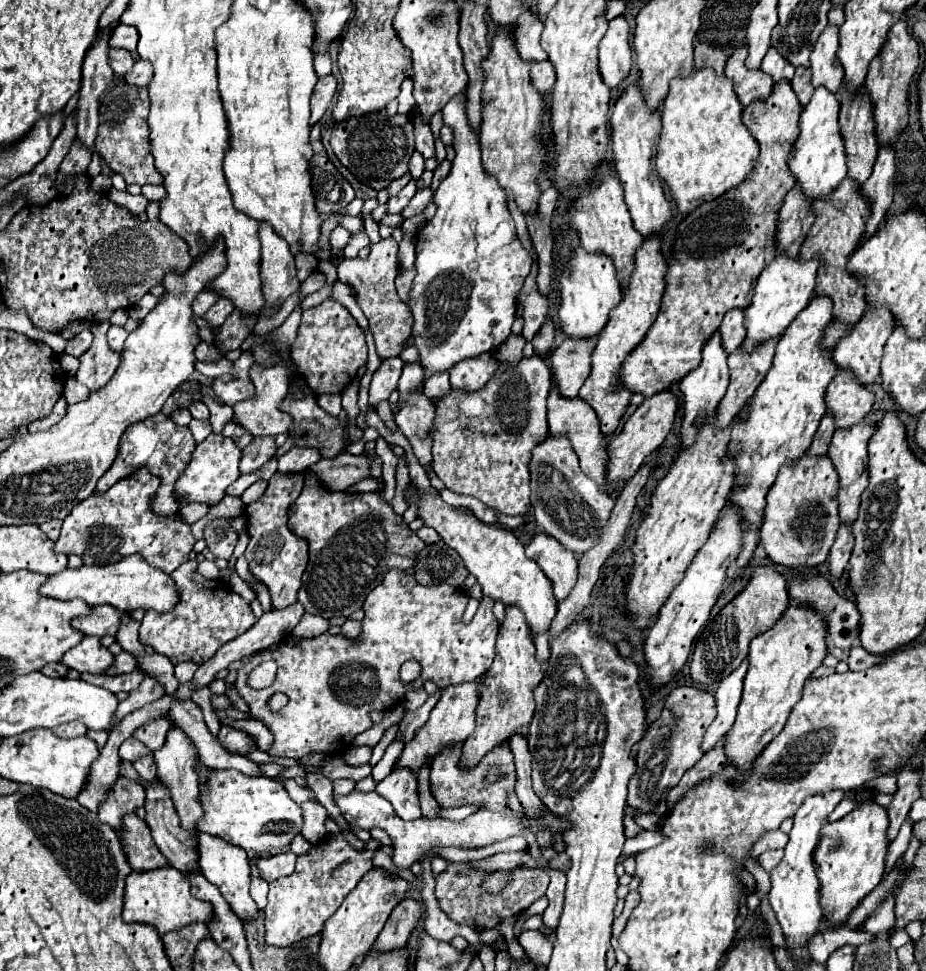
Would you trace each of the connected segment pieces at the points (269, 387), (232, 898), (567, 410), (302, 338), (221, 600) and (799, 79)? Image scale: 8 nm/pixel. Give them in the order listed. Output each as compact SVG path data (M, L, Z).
M277 363L269 369L261 369L251 367L251 381L255 385L255 395L251 399L239 401L233 405L233 421L241 423L241 427L245 427L245 431L249 431L253 437L261 437L261 435L279 435L279 433L287 433L287 429L291 427L291 419L287 413L283 413L279 409L283 397L287 395L287 387L289 387L289 377L291 371L285 369L285 365Z
M201 833L199 835L199 865L201 865L201 873L205 875L205 879L209 879L209 883L213 883L215 887L219 887L221 895L227 899L227 903L231 905L231 911L241 919L241 921L253 921L259 915L259 909L255 905L255 901L249 895L249 883L251 883L251 871L249 871L249 859L247 853L241 847L235 847L231 843L225 843L223 839L217 839L213 835Z
M551 391L551 395L547 398L547 425L549 425L551 435L565 435L571 441L573 451L579 457L583 473L589 479L593 479L597 485L603 485L605 483L605 463L607 463L607 439L605 435L601 435L599 419L595 411L579 397L565 399L557 395L557 391Z
M327 299L321 305L303 311L297 339L291 345L291 357L317 395L341 393L355 379L357 369L367 363L367 343L349 311L335 299Z
M187 561L171 573L179 591L177 607L169 613L147 611L139 627L139 641L153 647L157 653L165 653L173 665L181 661L193 661L197 665L205 663L221 645L239 637L257 621L249 601L226 587L223 581L199 575L197 566L197 561Z
M797 67L795 69L795 79L793 79L793 91L799 99L801 105L807 105L811 95L813 95L813 85L811 85L811 71L805 67Z

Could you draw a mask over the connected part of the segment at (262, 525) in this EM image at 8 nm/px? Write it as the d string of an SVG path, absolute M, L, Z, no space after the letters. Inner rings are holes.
M275 473L269 481L267 491L255 503L247 505L245 509L247 531L249 531L249 545L245 549L245 557L249 561L251 575L269 589L273 609L283 609L297 601L297 591L301 587L301 575L309 559L305 539L295 537L287 529L287 509L299 497L303 485L305 485L303 473L295 473L295 475Z

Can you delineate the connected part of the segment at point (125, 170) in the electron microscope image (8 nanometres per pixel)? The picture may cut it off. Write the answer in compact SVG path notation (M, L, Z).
M117 83L111 91L101 97L101 119L99 119L99 133L95 139L95 151L105 159L111 171L123 175L127 183L137 185L161 185L161 175L153 165L153 157L149 151L149 99L147 89L129 87L129 83Z

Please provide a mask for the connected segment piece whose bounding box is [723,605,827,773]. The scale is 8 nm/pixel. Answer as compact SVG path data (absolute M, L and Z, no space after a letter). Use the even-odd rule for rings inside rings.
M791 605L781 623L773 629L757 635L751 641L749 649L749 669L743 679L743 699L737 707L737 719L729 733L725 735L725 755L727 765L739 769L739 773L749 771L753 767L757 755L761 755L763 747L773 741L783 725L795 703L801 699L801 691L805 681L811 673L821 665L827 653L827 625L823 615L815 613L813 609Z

